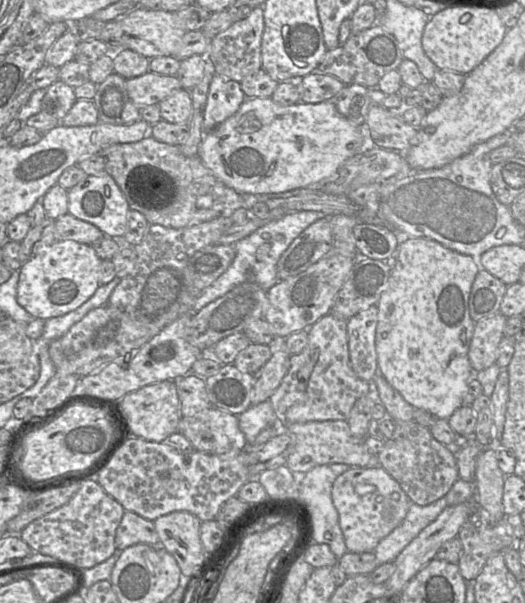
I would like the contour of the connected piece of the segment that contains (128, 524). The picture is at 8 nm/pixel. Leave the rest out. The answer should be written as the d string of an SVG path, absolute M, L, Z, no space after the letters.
M125 511L116 530L116 548L118 551L123 551L139 543L161 546L154 521L145 519L132 511Z

